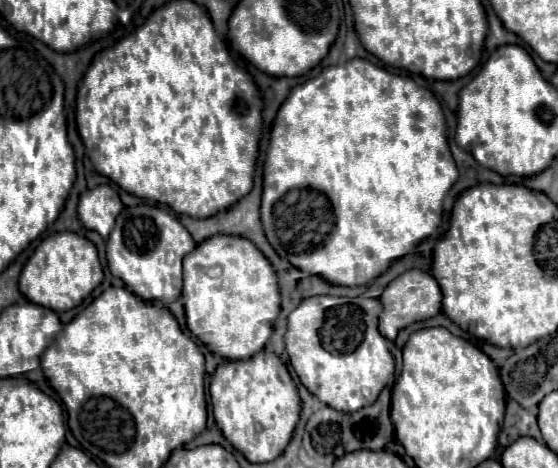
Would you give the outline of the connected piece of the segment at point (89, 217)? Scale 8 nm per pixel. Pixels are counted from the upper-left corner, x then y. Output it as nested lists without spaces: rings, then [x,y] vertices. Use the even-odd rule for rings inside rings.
[[[97,186],[81,194],[77,210],[85,228],[95,230],[107,238],[115,226],[117,214],[123,210],[123,204],[111,186]]]

